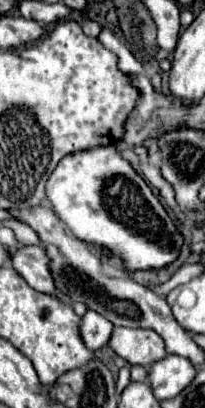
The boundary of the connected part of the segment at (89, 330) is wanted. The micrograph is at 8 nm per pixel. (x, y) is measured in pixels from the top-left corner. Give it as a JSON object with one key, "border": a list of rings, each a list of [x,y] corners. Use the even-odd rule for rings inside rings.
{"border":[[[87,310],[83,320],[81,320],[81,328],[79,330],[81,330],[83,342],[91,350],[99,350],[99,348],[103,348],[109,342],[115,326],[105,316],[97,314],[95,310]]]}

